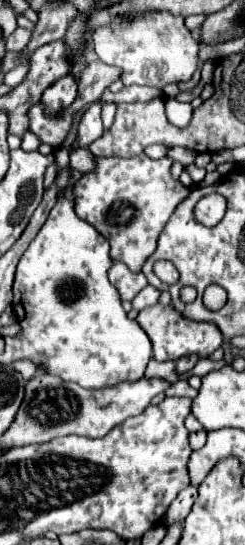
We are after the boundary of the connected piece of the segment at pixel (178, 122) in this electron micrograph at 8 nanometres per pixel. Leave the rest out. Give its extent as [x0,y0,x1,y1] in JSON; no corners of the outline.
[165,98,193,127]

